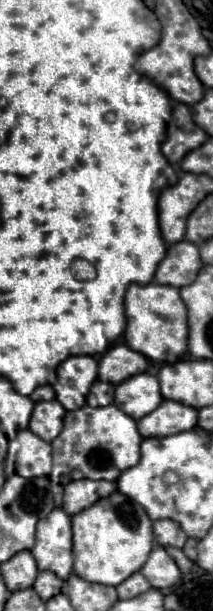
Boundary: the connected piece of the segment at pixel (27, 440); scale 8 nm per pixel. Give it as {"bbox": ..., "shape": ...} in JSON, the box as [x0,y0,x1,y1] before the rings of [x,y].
{"bbox":[16,430,53,478],"shape":[[[30,430],[18,432],[18,442],[20,450],[16,456],[16,474],[22,478],[48,476],[53,464],[52,446]]]}

